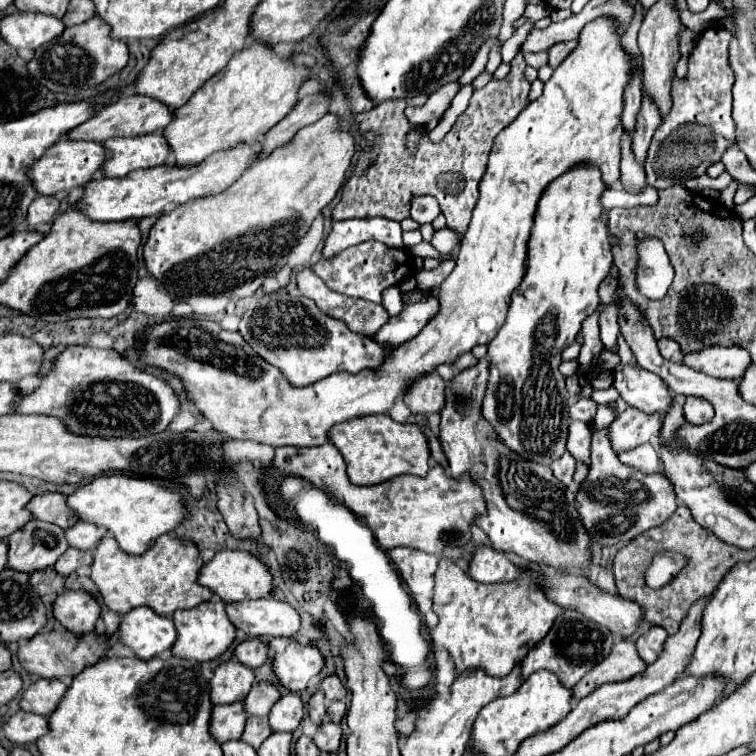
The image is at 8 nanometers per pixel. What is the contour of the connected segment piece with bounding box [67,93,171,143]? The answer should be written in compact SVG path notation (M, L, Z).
M131 93L131 95L121 95L117 103L111 103L107 107L103 107L101 111L97 111L97 115L93 115L85 123L81 123L81 127L75 127L73 131L69 131L67 137L103 143L111 137L137 137L137 135L161 131L163 127L167 127L169 121L171 121L171 111L161 101Z

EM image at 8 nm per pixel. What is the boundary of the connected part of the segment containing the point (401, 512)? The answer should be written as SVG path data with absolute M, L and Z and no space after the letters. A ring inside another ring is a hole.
M333 443L319 447L277 447L269 471L285 475L299 475L307 483L323 489L331 499L349 507L359 519L367 523L379 545L387 551L393 547L411 547L425 553L441 555L445 547L463 547L471 541L467 537L477 515L485 515L485 499L471 475L453 479L441 465L429 469L423 479L399 475L379 485L353 485L345 473L345 461Z

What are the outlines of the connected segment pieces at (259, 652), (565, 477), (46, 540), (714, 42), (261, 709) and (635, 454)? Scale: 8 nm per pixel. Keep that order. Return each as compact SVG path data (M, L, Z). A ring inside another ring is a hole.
M249 639L237 645L235 657L245 663L247 667L255 669L267 661L267 643L261 639Z
M565 453L561 459L557 459L557 461L553 461L553 475L561 481L561 483L565 483L565 485L571 485L573 483L573 473L575 473L575 459L569 455L569 453Z
M31 519L9 535L9 567L17 571L39 571L51 567L69 549L65 531L55 523Z
M709 27L701 33L697 45L693 47L689 55L689 71L685 79L673 77L673 87L671 87L671 111L661 117L661 125L657 127L651 145L649 145L649 155L645 161L645 171L647 171L647 183L655 189L665 189L675 183L685 183L691 177L703 175L705 169L719 161L721 155L725 153L727 147L735 143L735 123L731 117L731 87L733 87L733 69L729 65L729 47L731 41L731 31L725 31L725 27Z
M259 681L251 687L249 695L245 697L245 711L249 715L259 715L259 717L265 717L269 715L271 707L279 701L281 697L281 691L279 687L275 687L273 683L267 683L267 681Z
M641 445L633 451L621 451L621 463L643 473L655 473L659 469L659 455L653 445Z

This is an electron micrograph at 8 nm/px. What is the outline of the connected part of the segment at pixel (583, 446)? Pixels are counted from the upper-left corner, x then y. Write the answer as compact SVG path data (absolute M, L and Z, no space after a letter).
M573 421L571 423L567 451L577 461L581 461L583 465L589 467L589 451L591 451L591 429L589 429L589 425L585 425L581 421Z

